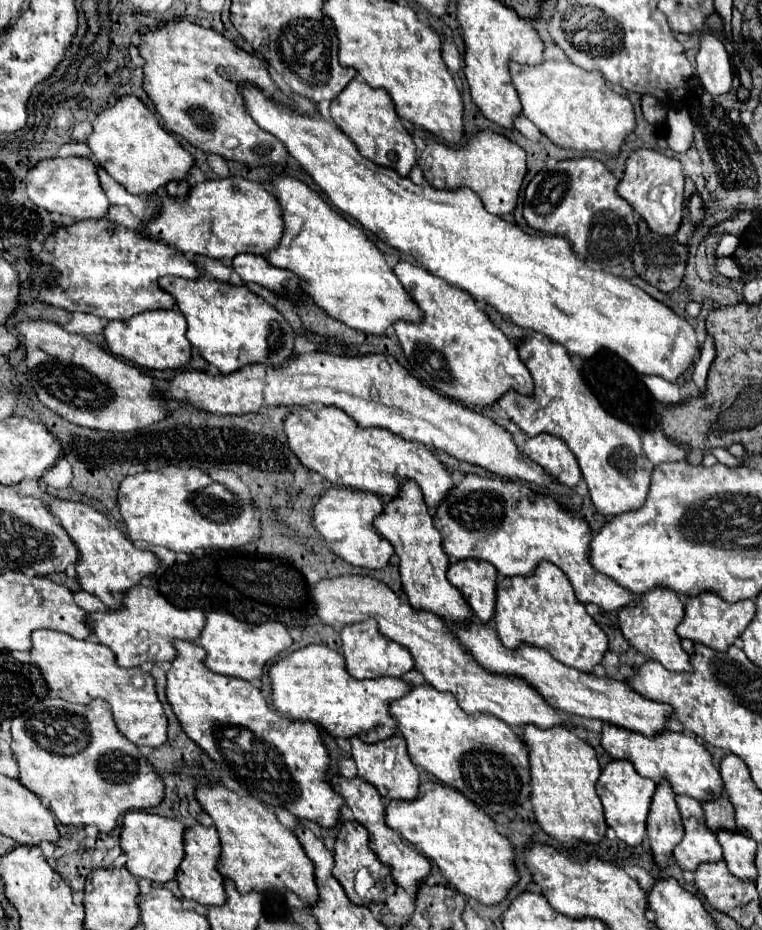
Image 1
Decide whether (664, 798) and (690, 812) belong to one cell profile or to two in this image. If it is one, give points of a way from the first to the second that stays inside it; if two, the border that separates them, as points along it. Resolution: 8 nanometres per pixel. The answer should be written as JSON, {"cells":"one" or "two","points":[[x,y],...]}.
{"cells":"two","points":[[672,859],[675,846],[679,844],[684,836],[681,813],[675,802],[676,795]]}

